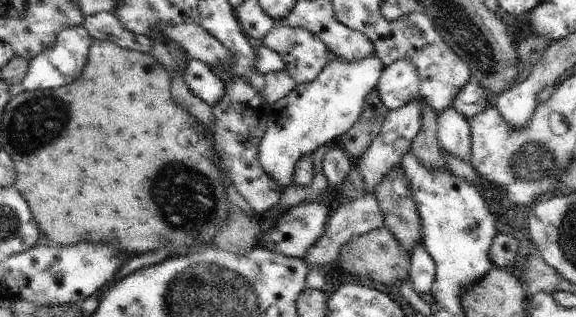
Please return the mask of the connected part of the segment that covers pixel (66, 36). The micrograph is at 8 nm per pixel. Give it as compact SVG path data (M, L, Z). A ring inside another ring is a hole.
M83 24L63 29L56 36L53 46L29 60L30 65L25 78L20 82L21 86L25 91L51 90L73 82L83 72L87 64L89 49L93 41L94 38L88 30L85 30Z

